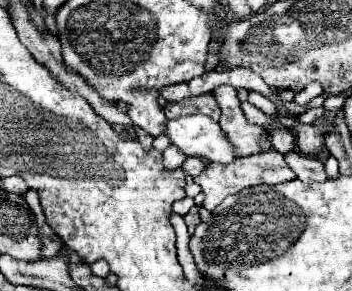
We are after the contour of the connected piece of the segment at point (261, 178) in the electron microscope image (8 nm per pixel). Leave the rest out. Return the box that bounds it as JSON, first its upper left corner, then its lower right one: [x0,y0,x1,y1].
[193,151,295,211]

